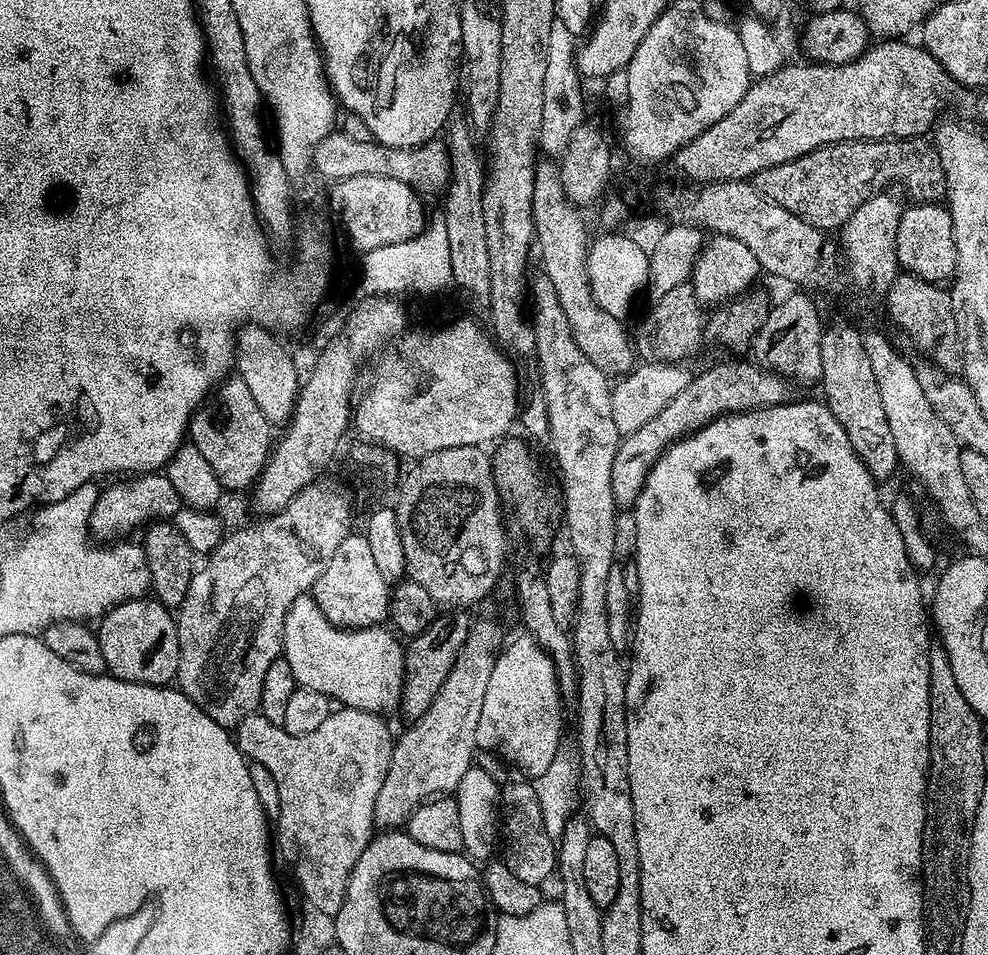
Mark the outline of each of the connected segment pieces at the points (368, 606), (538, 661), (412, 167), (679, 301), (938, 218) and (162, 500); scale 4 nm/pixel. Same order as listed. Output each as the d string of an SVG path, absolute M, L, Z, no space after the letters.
M350 534L334 550L334 558L322 570L310 593L318 602L322 614L339 628L375 628L390 616L390 582L382 578L374 562L370 542L363 534Z
M521 634L497 655L494 670L490 670L490 683L486 686L486 698L482 698L482 714L476 731L476 747L485 752L495 752L513 769L518 768L525 777L540 777L553 762L562 744L562 707L560 689L556 682L556 668L548 653L528 634Z
M333 130L322 142L318 142L310 153L311 163L328 179L328 182L345 180L358 174L383 174L386 178L398 178L417 190L424 188L447 189L450 184L450 159L448 145L443 139L428 140L417 148L395 148L379 144L371 138L363 140L348 132Z
M690 282L676 286L662 298L651 303L652 308L645 316L638 334L634 338L637 355L647 363L679 363L694 355L706 336L706 312Z
M916 202L900 213L896 259L905 273L933 282L948 282L956 274L956 239L952 213L940 202Z
M160 470L155 472L145 472L136 474L128 478L120 478L117 484L112 484L107 489L101 491L100 497L96 500L94 510L90 514L90 522L88 527L91 535L100 542L112 542L117 538L124 538L131 528L143 529L153 518L172 518L179 512L182 505L178 496L178 490L174 490L174 482L170 482L170 478Z

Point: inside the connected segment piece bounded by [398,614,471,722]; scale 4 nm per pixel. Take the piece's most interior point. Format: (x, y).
(428, 658)

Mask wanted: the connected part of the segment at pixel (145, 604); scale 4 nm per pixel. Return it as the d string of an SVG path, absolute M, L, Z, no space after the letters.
M155 598L127 600L115 604L99 617L98 635L106 669L119 680L135 684L168 686L176 679L178 670L178 634L176 617Z

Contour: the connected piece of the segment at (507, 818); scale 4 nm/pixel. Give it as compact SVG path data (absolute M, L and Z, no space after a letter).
M518 778L503 785L500 793L502 805L502 840L508 843L508 849L502 856L503 863L522 882L530 882L537 886L543 880L553 879L558 868L558 848L546 830L546 822L542 822L542 806L538 806L538 794L535 783Z

